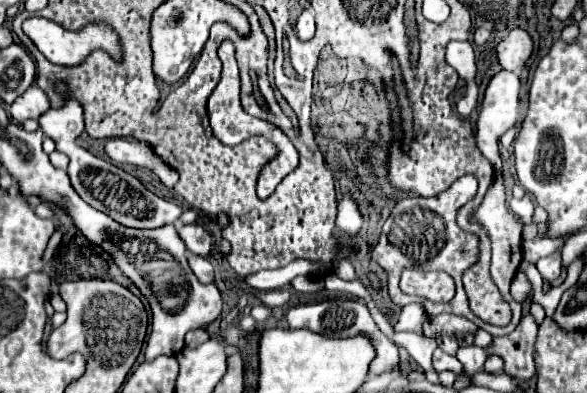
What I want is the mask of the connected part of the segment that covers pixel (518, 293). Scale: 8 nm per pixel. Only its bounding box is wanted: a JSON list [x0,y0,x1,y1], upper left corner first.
[511,272,531,302]

